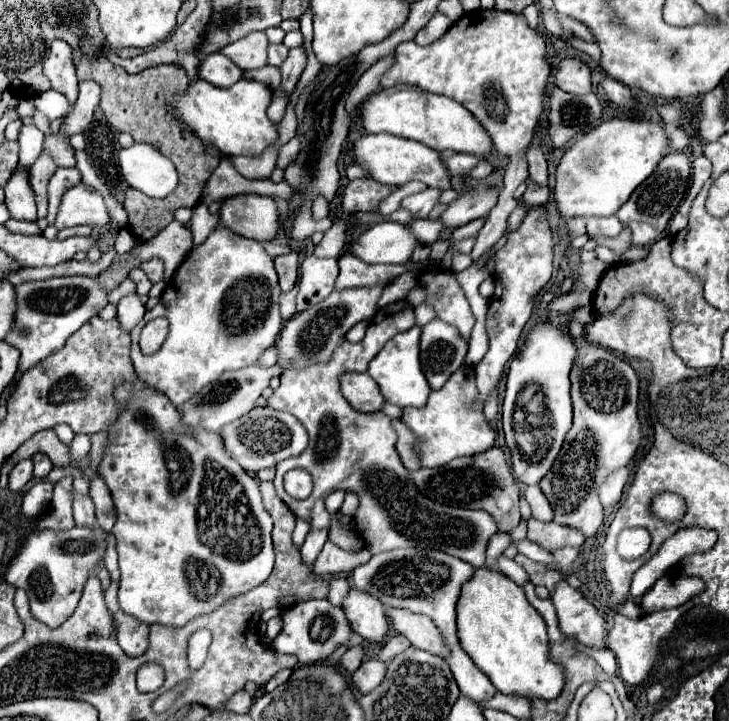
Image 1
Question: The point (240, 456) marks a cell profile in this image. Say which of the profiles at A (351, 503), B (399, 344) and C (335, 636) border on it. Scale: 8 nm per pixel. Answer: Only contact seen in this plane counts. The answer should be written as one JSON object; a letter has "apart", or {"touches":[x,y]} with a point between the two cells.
{"A":"apart","B":"apart","C":"apart"}

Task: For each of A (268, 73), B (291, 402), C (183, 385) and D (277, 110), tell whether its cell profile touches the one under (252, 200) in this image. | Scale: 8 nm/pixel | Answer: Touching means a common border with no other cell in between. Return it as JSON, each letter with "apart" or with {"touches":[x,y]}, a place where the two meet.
{"A":"apart","B":"apart","C":{"touches":[241,235]},"D":"apart"}

